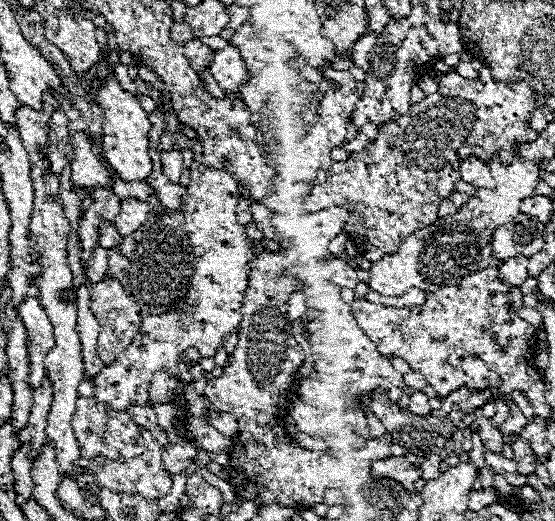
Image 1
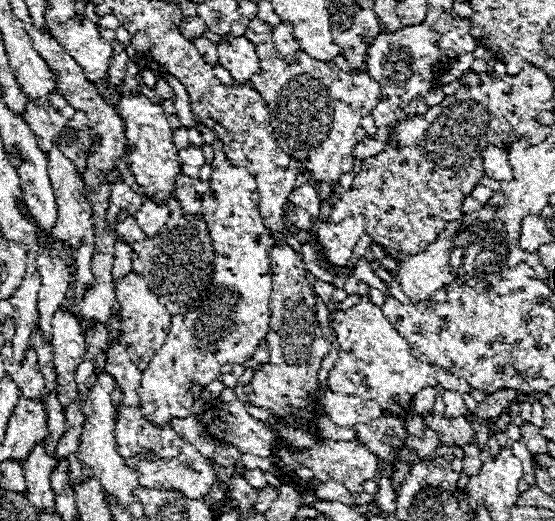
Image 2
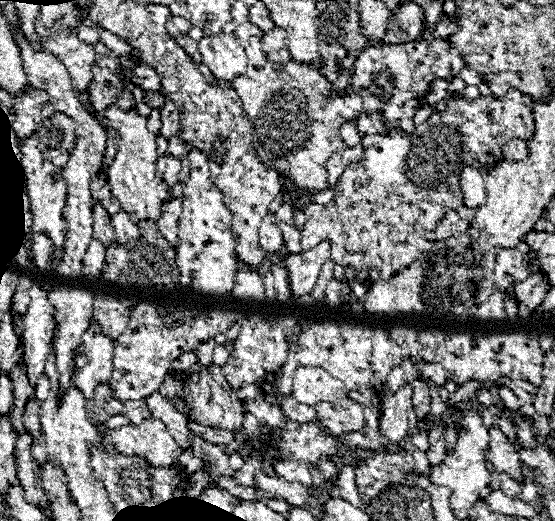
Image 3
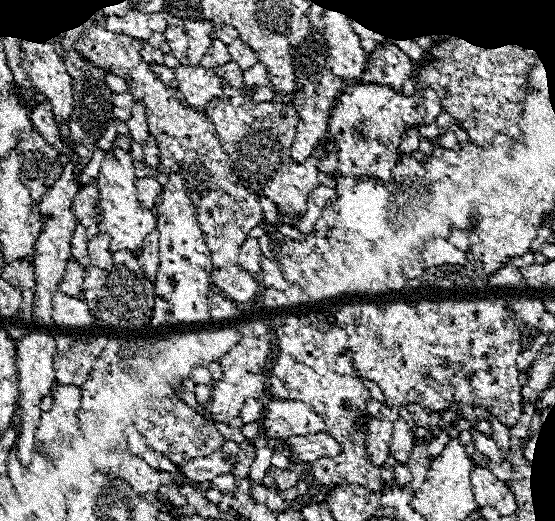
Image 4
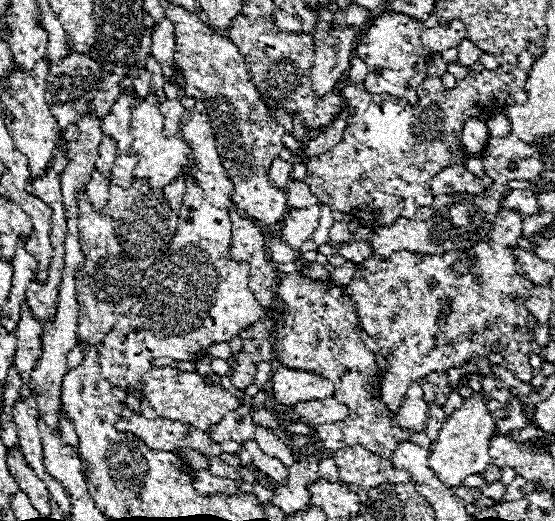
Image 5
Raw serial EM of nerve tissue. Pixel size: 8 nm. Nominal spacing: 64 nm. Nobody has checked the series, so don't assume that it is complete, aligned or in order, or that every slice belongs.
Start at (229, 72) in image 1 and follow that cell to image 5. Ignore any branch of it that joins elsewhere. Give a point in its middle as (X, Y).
(222, 6)

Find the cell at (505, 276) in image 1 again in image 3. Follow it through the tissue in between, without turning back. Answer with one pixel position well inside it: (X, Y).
(532, 291)

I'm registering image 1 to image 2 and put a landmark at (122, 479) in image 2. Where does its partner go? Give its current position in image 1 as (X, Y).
(83, 474)

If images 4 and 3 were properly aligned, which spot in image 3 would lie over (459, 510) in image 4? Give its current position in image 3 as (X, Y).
(479, 482)

